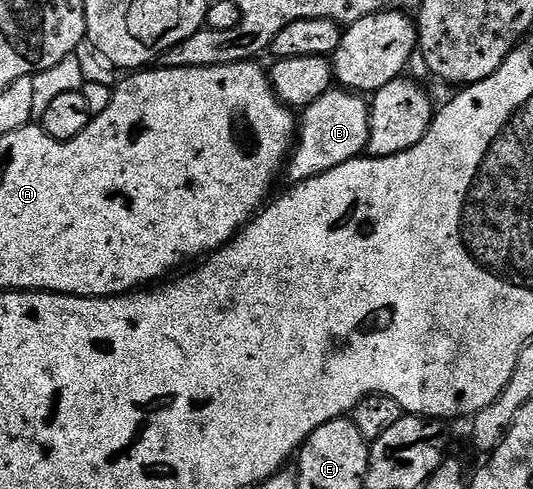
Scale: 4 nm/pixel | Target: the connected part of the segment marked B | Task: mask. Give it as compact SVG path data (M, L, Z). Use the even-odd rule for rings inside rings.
M332 87L325 95L321 95L313 103L309 103L298 118L297 140L285 161L285 177L287 173L288 182L308 181L333 167L341 167L346 161L352 161L353 158L360 156L367 147L370 114L368 102L360 94L342 87Z

